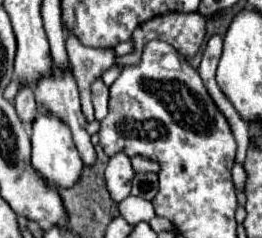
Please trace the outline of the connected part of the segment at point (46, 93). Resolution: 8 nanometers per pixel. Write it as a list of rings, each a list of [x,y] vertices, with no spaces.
[[[54,68],[54,74],[50,78],[44,78],[36,84],[34,96],[36,96],[36,104],[42,106],[42,110],[66,122],[84,164],[94,166],[96,150],[90,142],[90,134],[86,132],[86,118],[80,110],[76,80],[70,74],[64,74]]]

